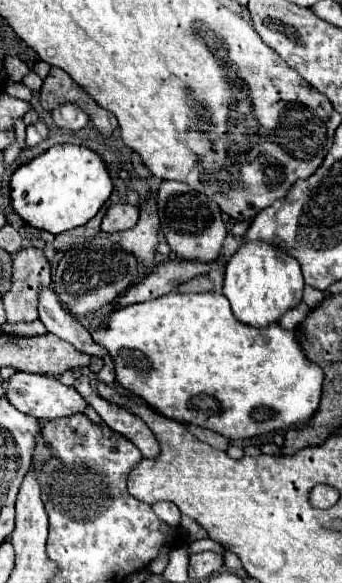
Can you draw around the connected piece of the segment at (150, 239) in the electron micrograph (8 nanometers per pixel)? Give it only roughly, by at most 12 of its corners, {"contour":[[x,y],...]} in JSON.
{"contour":[[156,200],[140,206],[134,228],[118,232],[118,244],[154,266],[158,244]]}

